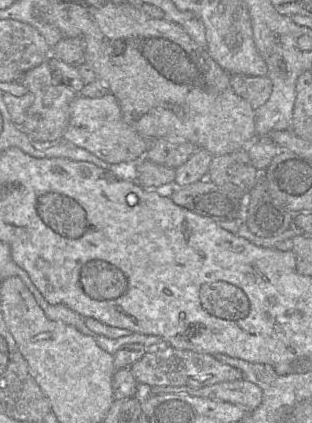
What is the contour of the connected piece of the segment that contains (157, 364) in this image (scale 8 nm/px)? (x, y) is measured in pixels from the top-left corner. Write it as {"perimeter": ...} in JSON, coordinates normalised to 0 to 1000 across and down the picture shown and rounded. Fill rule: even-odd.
{"perimeter":[[[542,816],[513,818],[487,832],[465,832],[455,846],[413,868],[439,905],[478,913],[612,913],[654,915],[679,908],[779,896],[776,879],[718,861],[663,835],[580,827]]]}

